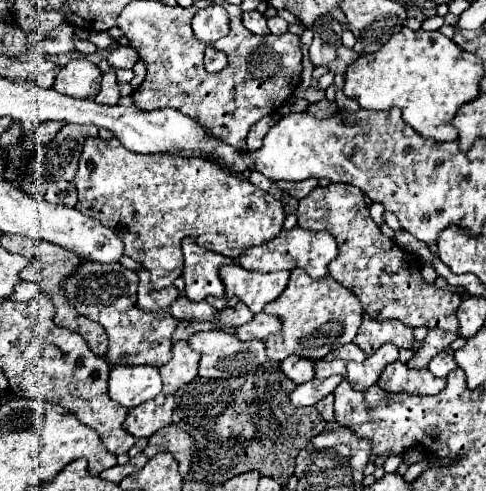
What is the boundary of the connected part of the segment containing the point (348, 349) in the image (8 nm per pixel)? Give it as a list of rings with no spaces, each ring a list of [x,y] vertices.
[[[349,342],[345,346],[339,346],[339,350],[333,350],[331,354],[327,354],[327,360],[335,360],[335,358],[341,358],[345,362],[349,362],[349,360],[363,362],[367,358],[367,354],[359,346],[355,346],[353,342]]]

